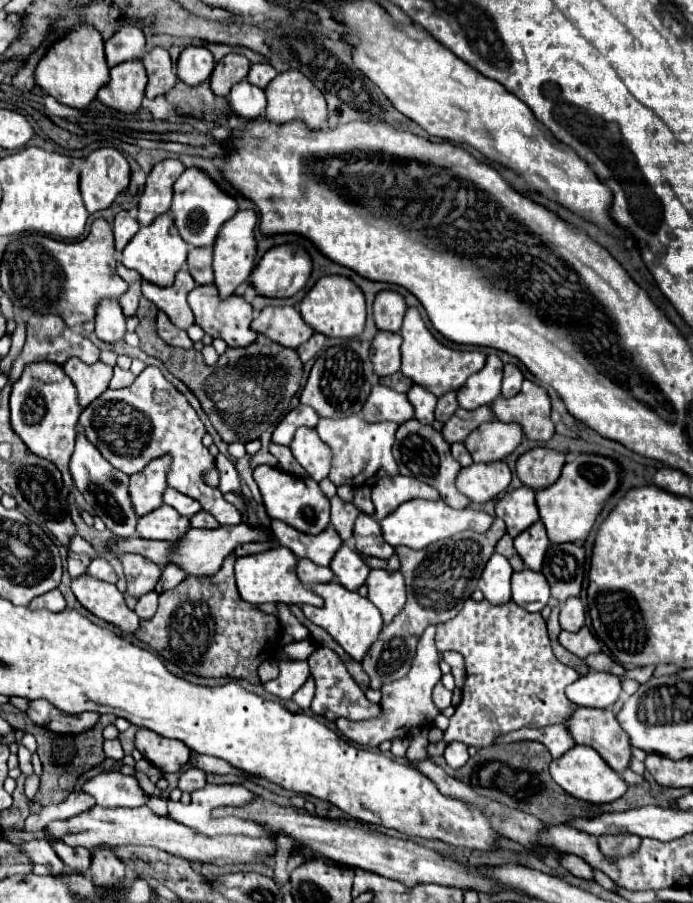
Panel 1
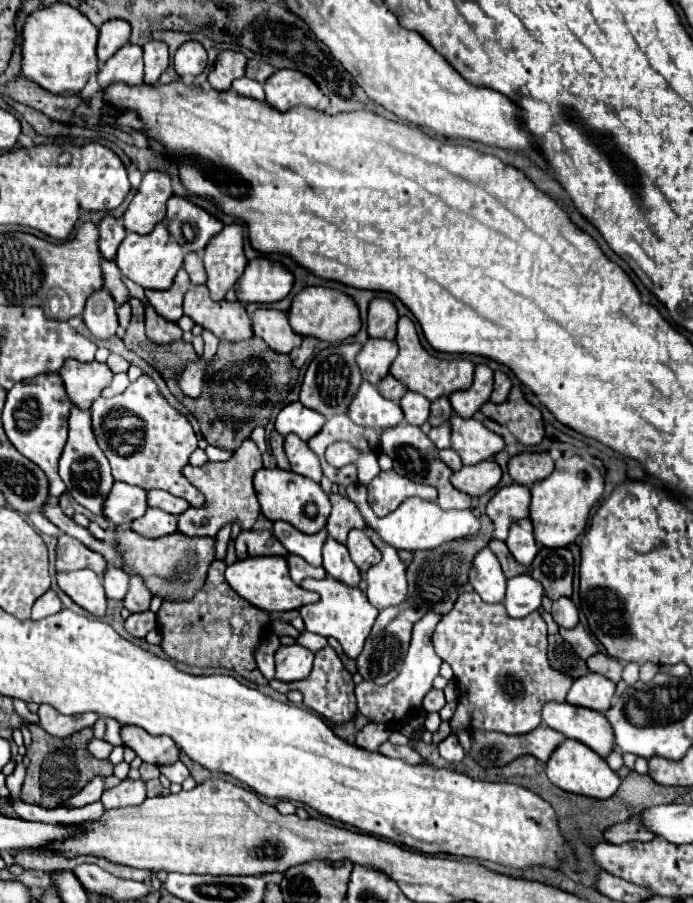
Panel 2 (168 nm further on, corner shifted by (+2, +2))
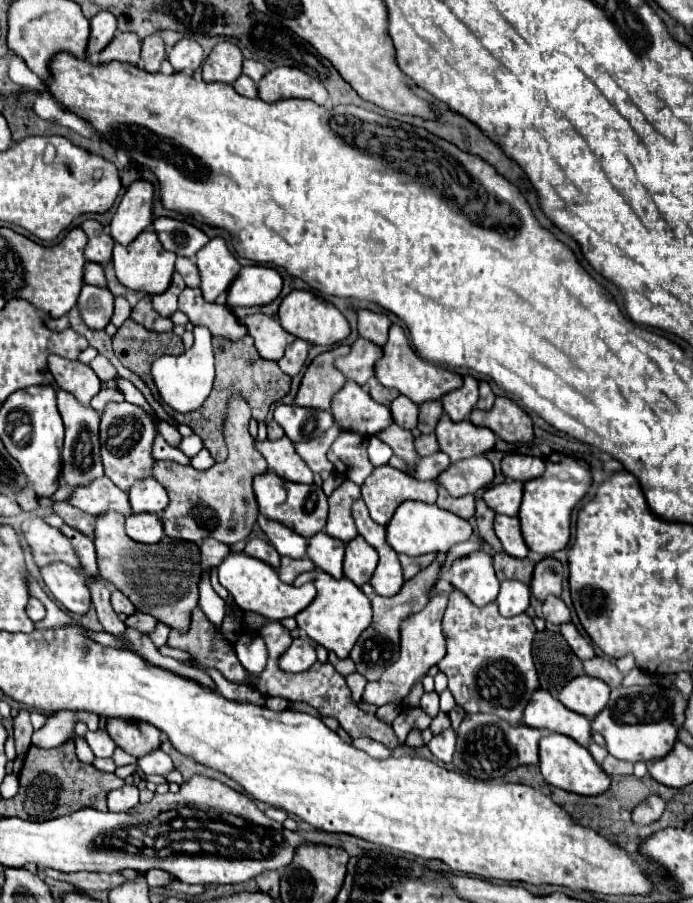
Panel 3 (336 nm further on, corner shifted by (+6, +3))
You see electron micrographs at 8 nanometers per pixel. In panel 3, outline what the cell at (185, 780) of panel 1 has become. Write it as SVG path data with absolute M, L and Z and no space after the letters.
M156 750L156 752L150 752L150 754L142 756L138 760L138 766L144 774L160 774L160 776L166 776L168 772L174 770L174 764L172 764L170 756L162 750Z

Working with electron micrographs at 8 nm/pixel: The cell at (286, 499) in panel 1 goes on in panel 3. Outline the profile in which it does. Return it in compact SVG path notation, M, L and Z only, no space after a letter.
M266 472L254 478L254 494L260 506L260 514L264 514L268 520L276 520L288 526L290 530L298 532L304 538L312 538L312 534L322 532L322 528L326 526L328 500L324 490L316 484L296 484L296 482L278 478L272 472Z

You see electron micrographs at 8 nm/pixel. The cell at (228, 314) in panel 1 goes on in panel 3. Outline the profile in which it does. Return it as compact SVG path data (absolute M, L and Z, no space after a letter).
M184 288L178 298L178 310L182 310L194 326L204 326L212 336L222 336L228 340L244 338L246 326L236 318L236 314L222 304L208 304L202 298L200 288Z

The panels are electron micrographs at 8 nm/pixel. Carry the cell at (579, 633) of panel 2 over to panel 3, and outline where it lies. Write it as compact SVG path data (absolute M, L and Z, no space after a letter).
M572 622L562 624L562 626L560 626L560 634L566 638L566 642L570 644L570 648L574 650L574 654L576 654L580 660L588 660L588 658L596 656L592 644L576 630L576 626L574 626Z

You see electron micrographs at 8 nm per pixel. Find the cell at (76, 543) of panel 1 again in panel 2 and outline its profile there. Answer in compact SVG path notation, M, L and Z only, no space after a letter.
M30 511L28 513L28 519L30 523L40 531L40 533L46 533L46 535L60 535L58 527L48 523L48 519L44 519L44 515L40 515L40 511Z

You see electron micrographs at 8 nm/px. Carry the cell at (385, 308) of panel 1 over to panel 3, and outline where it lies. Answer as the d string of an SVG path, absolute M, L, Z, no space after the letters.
M358 310L358 332L362 338L384 346L388 340L388 330L390 330L390 318L380 312L372 310Z

